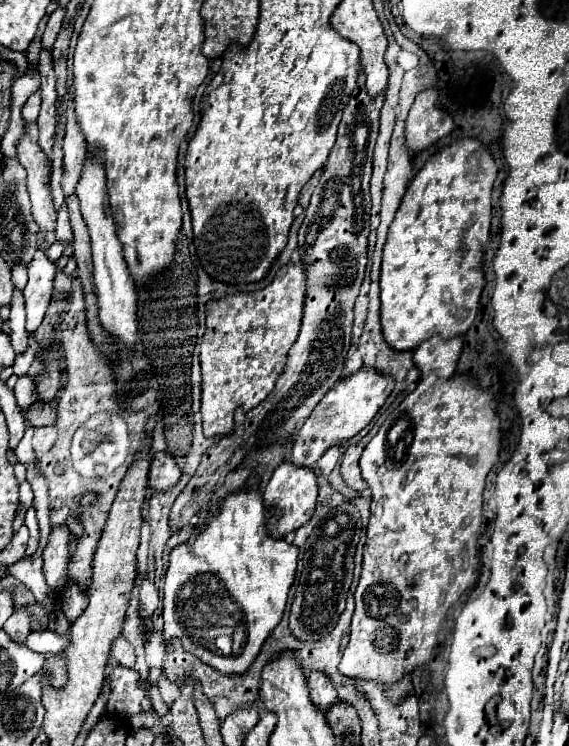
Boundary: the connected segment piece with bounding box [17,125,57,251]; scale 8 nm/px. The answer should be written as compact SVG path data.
M27 125L25 135L17 147L17 159L27 171L27 191L31 195L31 213L35 223L39 225L37 231L37 249L47 251L55 243L55 207L49 187L49 159L45 151L37 143L37 127Z

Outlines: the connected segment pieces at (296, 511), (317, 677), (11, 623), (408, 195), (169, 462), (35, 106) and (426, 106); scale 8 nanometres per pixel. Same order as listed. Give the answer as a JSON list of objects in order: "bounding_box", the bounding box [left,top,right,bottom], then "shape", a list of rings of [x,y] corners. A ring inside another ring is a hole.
[{"bounding_box":[263,461,317,537],"shape":[[[283,461],[271,475],[269,483],[265,485],[263,499],[267,505],[275,507],[277,521],[271,527],[273,537],[285,537],[287,533],[299,529],[303,523],[307,523],[315,511],[315,501],[317,501],[317,475],[313,469],[307,467],[297,467],[291,461]]]},{"bounding_box":[307,671,337,711],"shape":[[[313,671],[307,677],[307,683],[309,683],[309,689],[311,689],[313,703],[317,703],[317,707],[321,711],[327,711],[329,705],[335,703],[335,699],[337,699],[337,691],[335,691],[331,679],[321,671]]]},{"bounding_box":[5,605,31,643],"shape":[[[21,605],[15,609],[15,613],[7,619],[5,623],[5,631],[7,635],[17,641],[17,643],[23,643],[27,633],[29,633],[29,625],[31,625],[31,605]]]},{"bounding_box":[381,137,497,351],"shape":[[[465,137],[437,151],[409,183],[389,227],[381,265],[381,325],[393,349],[411,351],[433,335],[449,339],[471,327],[485,285],[483,253],[491,227],[491,191],[495,179],[497,165],[489,149],[473,137]]]},{"bounding_box":[149,453,181,491],"shape":[[[155,453],[153,455],[149,473],[151,473],[149,475],[149,489],[151,491],[167,491],[181,477],[181,469],[177,467],[177,461],[167,453]]]},{"bounding_box":[23,91,41,123],"shape":[[[37,91],[37,93],[33,93],[33,97],[27,99],[27,103],[23,107],[23,117],[25,117],[27,123],[35,123],[37,121],[39,105],[41,105],[41,97],[39,97],[39,91]]]},{"bounding_box":[407,87,453,153],"shape":[[[429,87],[417,93],[415,103],[407,117],[407,147],[419,153],[433,145],[437,139],[453,131],[453,119],[447,111],[437,107],[437,89]]]}]

